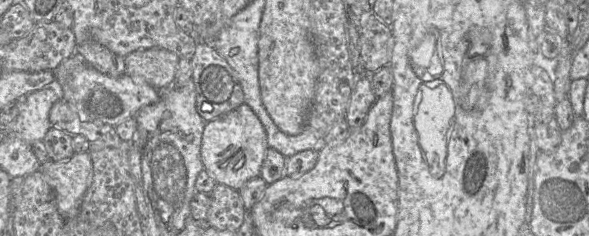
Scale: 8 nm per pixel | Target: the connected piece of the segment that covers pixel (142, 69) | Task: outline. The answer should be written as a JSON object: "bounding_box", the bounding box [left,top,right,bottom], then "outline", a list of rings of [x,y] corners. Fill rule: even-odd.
{"bounding_box":[124,48,180,92],"outline":[[[151,48],[132,52],[124,61],[126,74],[162,92],[172,87],[180,57],[163,48]]]}

